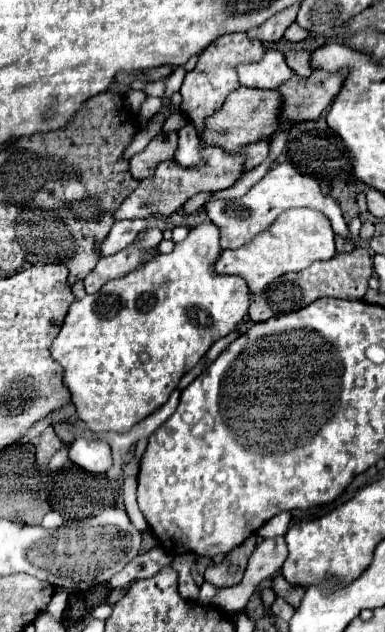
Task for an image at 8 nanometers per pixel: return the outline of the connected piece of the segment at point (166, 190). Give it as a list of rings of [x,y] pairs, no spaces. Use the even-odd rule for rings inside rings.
[[[202,144],[202,158],[204,158],[204,166],[200,170],[186,170],[182,166],[178,166],[176,162],[162,162],[158,164],[156,172],[142,180],[138,184],[138,188],[122,202],[122,206],[116,210],[114,220],[134,220],[134,218],[148,218],[154,214],[162,214],[168,216],[172,212],[176,212],[186,200],[190,200],[194,194],[202,192],[202,190],[224,190],[230,188],[236,178],[242,174],[242,158],[238,154],[228,154],[222,148],[216,146],[206,146]]]

